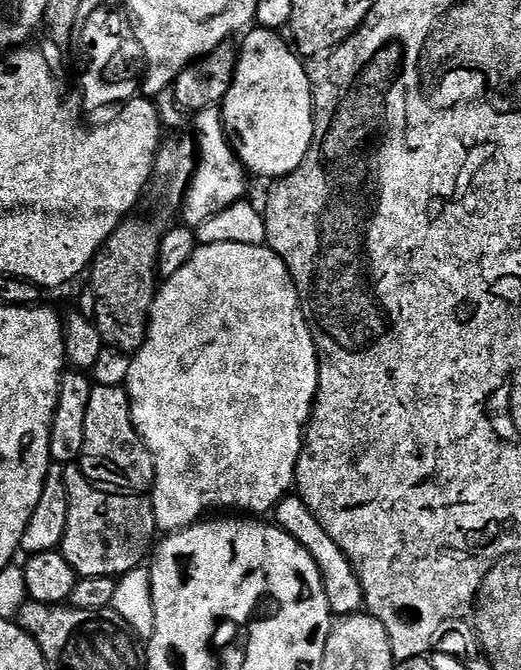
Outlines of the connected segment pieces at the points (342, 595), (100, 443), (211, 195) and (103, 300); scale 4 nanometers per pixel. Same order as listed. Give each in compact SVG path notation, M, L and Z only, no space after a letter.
M296 494L285 496L274 509L274 523L283 532L293 536L320 567L320 577L326 590L326 602L330 602L333 617L357 615L364 608L364 591L360 585L358 574L352 563L346 558L346 554L338 546L338 542L334 542L334 538L330 538L330 534L326 534L326 530L320 525L315 514L306 506L304 499Z
M89 415L85 426L84 449L80 452L78 467L93 484L125 494L151 493L156 481L154 458L127 415Z
M219 107L207 108L195 113L194 120L196 120L194 139L198 145L196 173L184 192L182 205L183 223L193 230L207 219L221 214L222 210L226 210L228 206L243 201L248 196L248 180L250 181L249 173L244 163L236 157L232 142L224 129L223 111Z
M156 216L125 218L90 265L90 289L96 295L94 320L105 345L135 354L148 333L148 316L158 287L157 256L165 229Z

